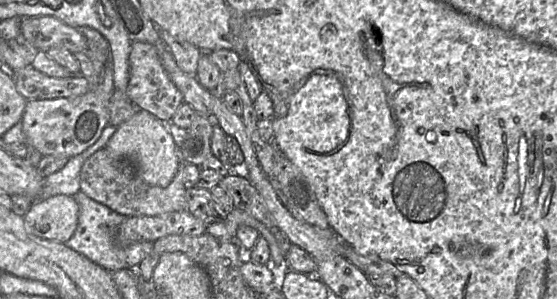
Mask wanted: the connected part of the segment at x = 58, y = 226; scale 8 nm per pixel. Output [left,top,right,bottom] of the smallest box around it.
[23,194,78,244]

